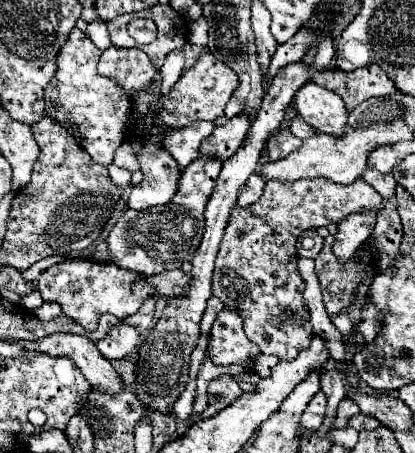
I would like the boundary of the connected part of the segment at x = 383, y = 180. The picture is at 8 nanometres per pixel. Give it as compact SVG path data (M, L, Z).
M366 170L364 172L364 180L368 184L372 184L382 194L382 198L394 198L396 196L396 180L394 180L392 174L382 174L382 172L376 172L376 170Z

